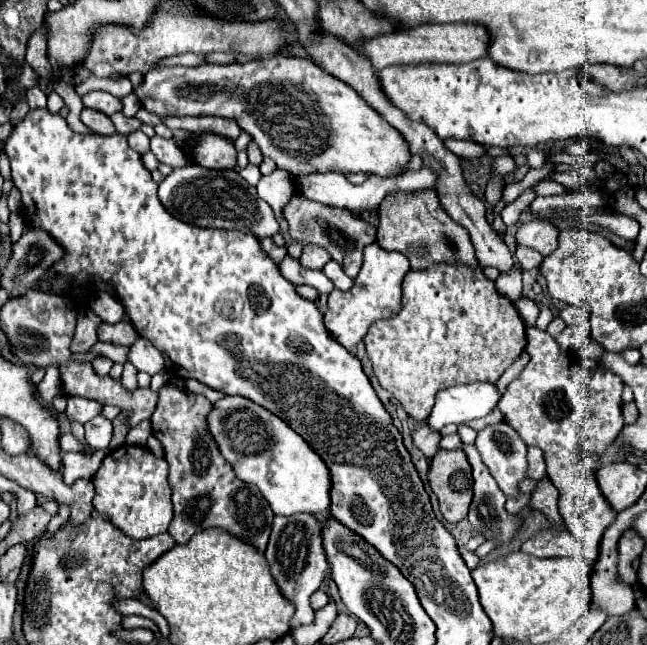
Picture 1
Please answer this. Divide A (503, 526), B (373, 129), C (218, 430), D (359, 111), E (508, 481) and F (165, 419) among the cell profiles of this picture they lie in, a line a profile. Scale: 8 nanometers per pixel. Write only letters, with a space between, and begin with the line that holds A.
A
B D
C
E
F

